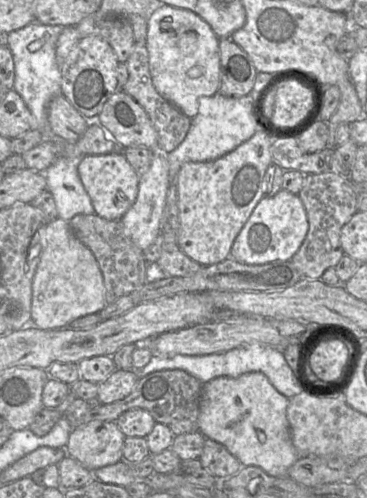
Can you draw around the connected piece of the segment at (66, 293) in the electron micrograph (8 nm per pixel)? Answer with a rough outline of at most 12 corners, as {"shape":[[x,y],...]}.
{"shape":[[69,221],[47,222],[32,323],[61,329],[107,305],[102,272]]}

